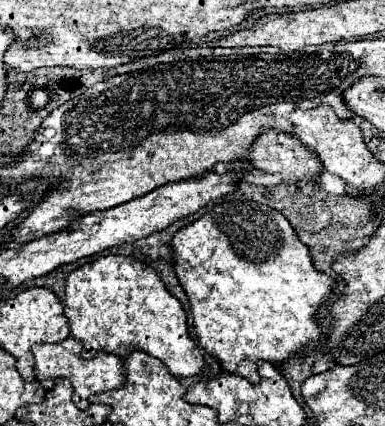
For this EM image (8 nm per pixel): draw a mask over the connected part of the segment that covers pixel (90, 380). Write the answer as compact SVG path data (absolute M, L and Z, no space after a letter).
M67 338L65 342L59 344L37 344L33 346L33 356L35 356L35 374L37 380L45 390L51 390L57 380L65 378L73 384L73 402L79 406L79 410L85 410L89 406L89 396L107 392L113 388L121 388L125 384L125 366L121 358L113 354L97 354L91 360L81 358L81 344L73 338Z

